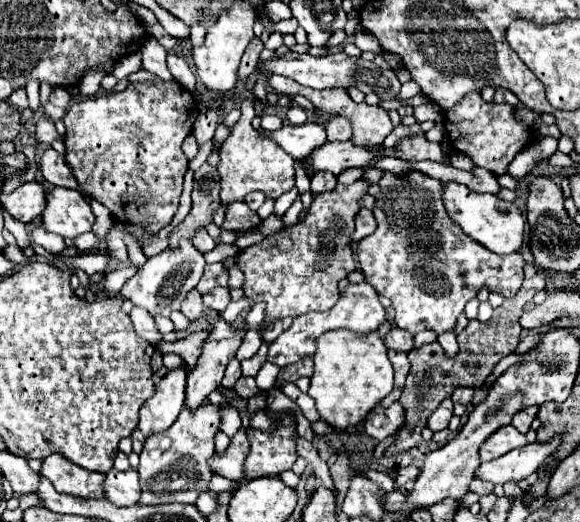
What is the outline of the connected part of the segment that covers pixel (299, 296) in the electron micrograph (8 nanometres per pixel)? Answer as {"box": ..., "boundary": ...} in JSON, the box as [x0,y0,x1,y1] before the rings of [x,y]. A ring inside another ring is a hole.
{"box":[237,180,367,322],"boundary":[[[357,180],[349,186],[337,184],[333,192],[317,194],[303,220],[239,252],[237,266],[245,274],[245,296],[267,304],[265,322],[285,316],[297,318],[311,310],[325,312],[337,304],[339,280],[355,270],[349,236],[355,230],[355,214],[361,208],[359,200],[365,196],[367,186],[365,180]]]}

